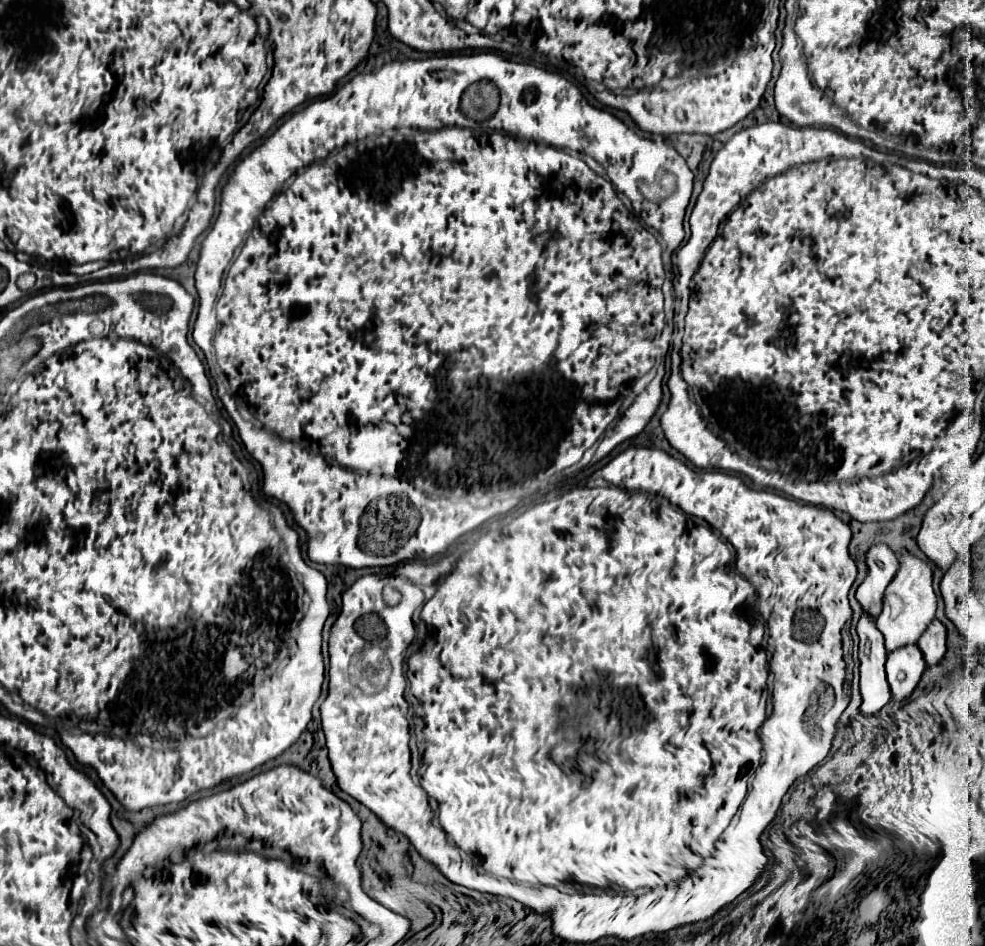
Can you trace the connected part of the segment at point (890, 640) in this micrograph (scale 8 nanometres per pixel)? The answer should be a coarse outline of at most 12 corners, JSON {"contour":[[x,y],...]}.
{"contour":[[901,556],[877,628],[887,652],[917,644],[935,618],[933,570]]}

